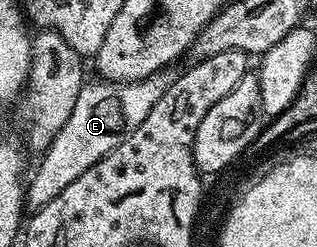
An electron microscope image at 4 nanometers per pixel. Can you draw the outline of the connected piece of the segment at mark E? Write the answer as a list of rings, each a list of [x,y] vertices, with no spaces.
[[[161,72],[137,82],[95,81],[89,81],[81,88],[78,100],[74,100],[74,109],[70,111],[70,120],[62,124],[58,136],[54,136],[47,150],[39,155],[37,162],[40,163],[33,174],[31,171],[26,184],[26,206],[29,211],[35,212],[50,204],[50,200],[54,200],[62,188],[74,184],[74,180],[78,180],[86,168],[98,164],[98,160],[118,148],[118,144],[122,144],[122,140],[126,140],[126,136],[130,136],[130,132],[134,132],[134,128],[138,128],[146,116],[150,116],[150,108],[162,100],[174,78],[168,72]]]

